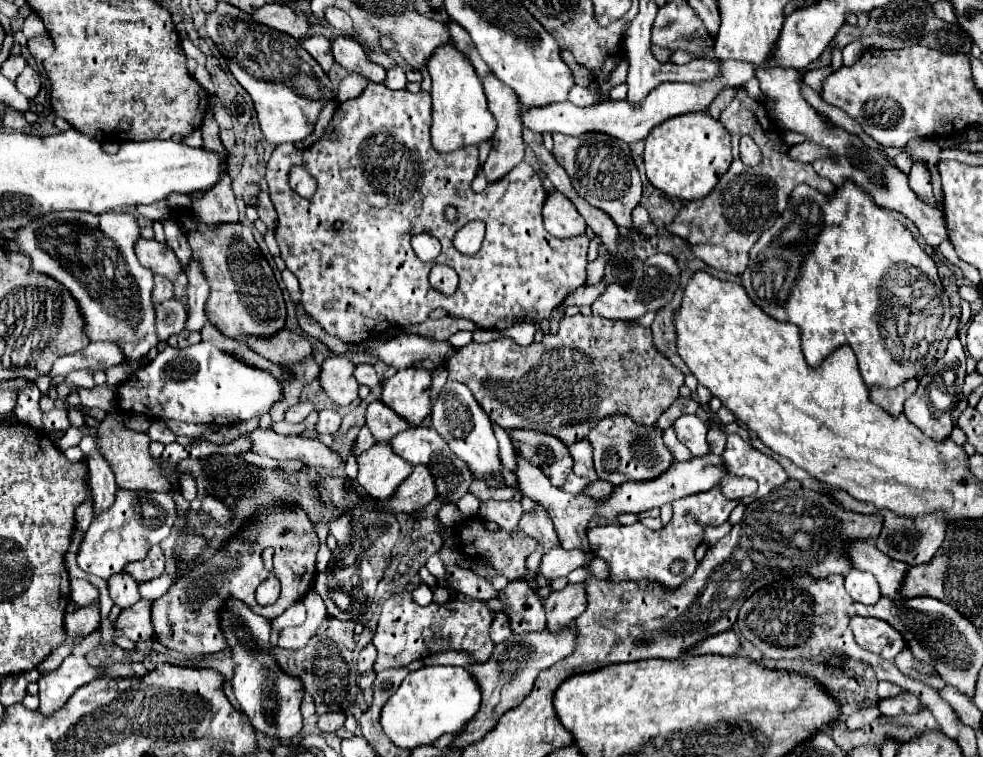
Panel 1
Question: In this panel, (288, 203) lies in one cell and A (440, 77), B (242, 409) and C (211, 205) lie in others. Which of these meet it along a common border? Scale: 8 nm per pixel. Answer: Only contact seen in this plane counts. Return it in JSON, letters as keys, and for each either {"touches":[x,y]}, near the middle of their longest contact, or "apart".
{"A":{"touches":[430,134]},"B":"apart","C":"apart"}

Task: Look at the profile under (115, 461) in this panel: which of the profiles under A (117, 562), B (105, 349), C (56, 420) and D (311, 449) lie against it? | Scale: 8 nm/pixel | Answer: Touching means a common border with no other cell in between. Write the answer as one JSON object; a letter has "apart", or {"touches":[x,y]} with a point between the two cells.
{"A":{"touches":[143,490]},"B":"apart","C":"apart","D":"apart"}

